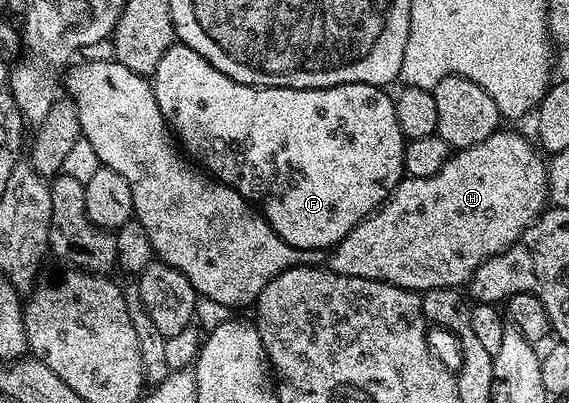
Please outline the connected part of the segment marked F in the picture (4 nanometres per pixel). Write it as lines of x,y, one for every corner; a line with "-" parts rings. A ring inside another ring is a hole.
181,43
170,45
168,51
164,51
164,59
160,59
160,63
152,74
152,84
156,103
160,103
160,111
164,115
166,124
170,126
181,148
199,166
209,170
223,185
231,185
241,197
245,197
247,201
257,206
266,222
276,231
276,235
280,235
280,239
287,241
296,250
333,250
334,246
339,245
365,217
370,216
375,209
379,209
390,198
393,189
402,182
407,140
402,136
400,123
396,123
394,97
386,94
385,88
364,83
333,85
327,89
267,89
256,85
245,85
236,83
228,75
216,71
216,67
208,63
208,59
192,51
192,47

